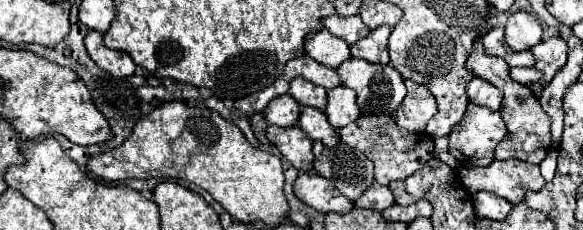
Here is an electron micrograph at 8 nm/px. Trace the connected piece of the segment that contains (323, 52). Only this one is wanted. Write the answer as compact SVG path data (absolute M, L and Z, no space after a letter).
M325 29L305 37L305 55L329 69L337 69L345 59L351 57L349 45Z

